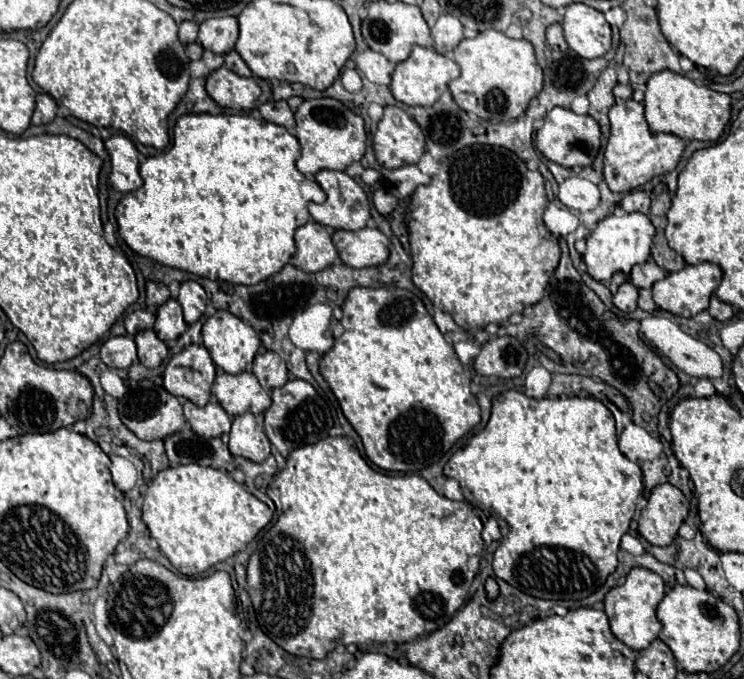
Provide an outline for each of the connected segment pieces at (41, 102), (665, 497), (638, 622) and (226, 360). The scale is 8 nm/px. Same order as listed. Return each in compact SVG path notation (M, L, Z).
M37 94L35 98L37 106L35 106L35 112L33 112L33 124L39 126L39 124L49 124L53 118L55 118L55 112L57 112L57 104L51 96L47 94Z
M673 484L653 488L647 506L639 516L639 534L655 546L667 546L675 540L679 526L689 514L689 502Z
M633 568L627 574L625 584L611 588L605 596L605 614L609 618L613 634L633 650L647 648L647 644L651 644L651 640L655 640L661 630L661 624L655 618L655 608L661 602L663 594L665 594L665 584L659 574L647 568Z
M227 310L207 318L201 334L213 364L229 374L245 372L261 346L259 334Z

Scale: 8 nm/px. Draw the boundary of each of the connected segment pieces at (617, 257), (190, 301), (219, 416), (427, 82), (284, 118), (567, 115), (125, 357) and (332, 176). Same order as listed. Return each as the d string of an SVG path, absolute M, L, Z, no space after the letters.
M641 212L631 214L611 214L603 218L597 228L587 238L587 250L585 250L585 266L591 278L599 282L609 282L615 272L629 274L635 264L643 264L649 258L649 248L655 236L655 228L651 220Z
M187 280L181 284L181 292L179 292L177 300L183 308L187 324L193 324L203 316L207 296L205 296L205 290L195 280Z
M185 400L183 402L183 413L191 428L193 428L193 432L203 436L203 438L223 436L231 428L231 418L221 408L219 402L209 402L207 406L199 408L193 402Z
M415 46L409 54L407 60L399 62L395 72L393 72L393 80L391 80L391 92L395 96L395 100L407 104L407 106L431 106L439 100L439 96L447 90L449 82L453 78L459 76L459 66L457 62L441 56L439 52L435 52L433 48L423 48L423 46Z
M267 100L263 106L259 106L259 114L267 120L267 122L273 122L273 124L279 124L279 126L283 126L283 128L287 128L287 130L291 130L293 132L293 112L291 112L291 108L287 106L287 102L285 100L279 100L279 102L275 102L275 100Z
M553 108L545 116L545 124L535 134L535 146L537 150L551 162L573 168L573 166L589 166L595 158L595 154L601 148L601 130L599 124L591 116L579 116L569 108Z
M111 336L101 346L101 360L109 368L129 368L137 358L137 348L131 336Z
M321 170L319 174L315 174L315 180L327 194L327 200L323 204L313 204L313 202L309 204L309 212L315 222L335 228L335 230L359 230L367 224L367 220L371 218L369 200L367 200L367 194L363 192L363 188L351 176L347 176L345 172Z

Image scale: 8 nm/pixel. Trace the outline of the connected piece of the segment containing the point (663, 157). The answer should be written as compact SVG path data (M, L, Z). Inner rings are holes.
M625 100L617 102L609 110L609 120L611 120L611 136L605 148L605 182L611 192L631 192L645 182L649 182L655 176L671 172L681 156L683 156L683 140L673 134L651 134L647 128L647 120L643 116L643 104L635 100Z

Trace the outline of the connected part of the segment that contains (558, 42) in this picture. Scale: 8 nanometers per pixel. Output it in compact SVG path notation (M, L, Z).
M551 24L551 26L547 28L547 44L549 44L553 50L567 50L567 42L565 42L561 24Z

